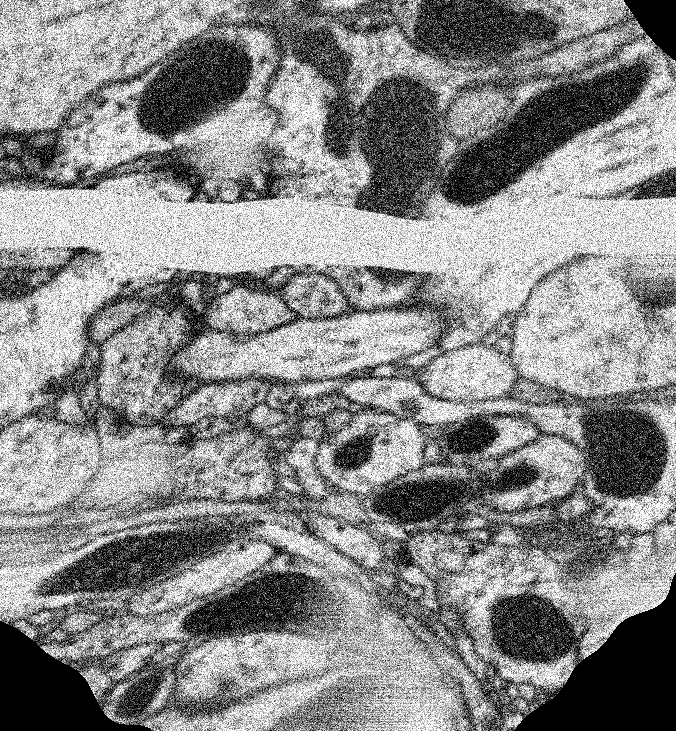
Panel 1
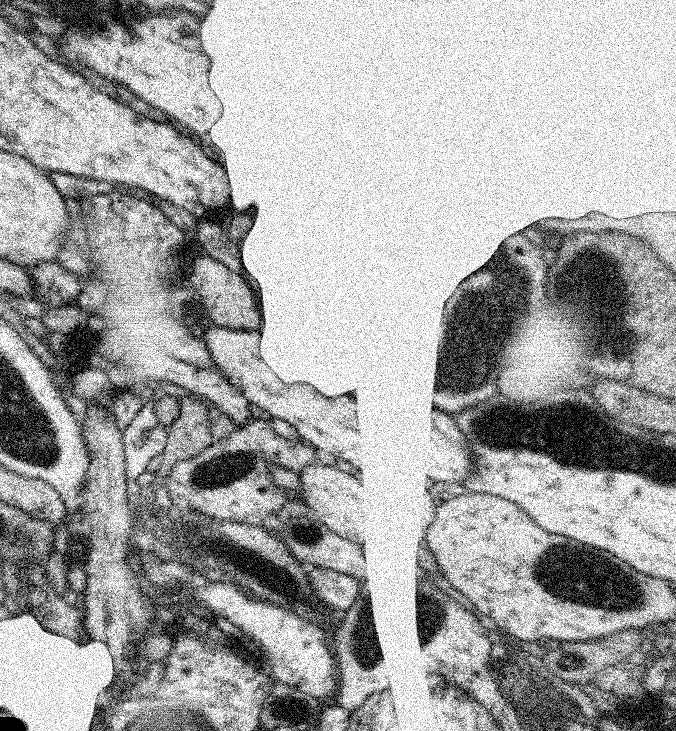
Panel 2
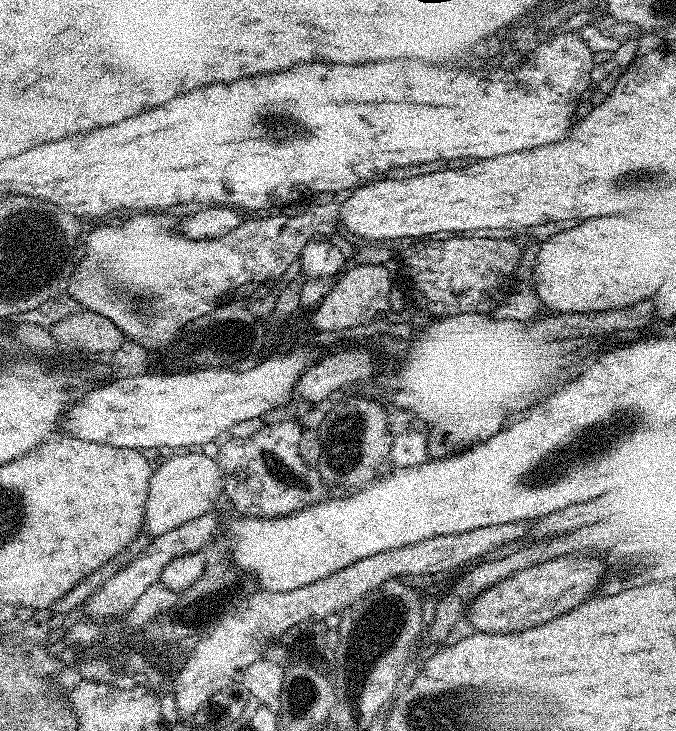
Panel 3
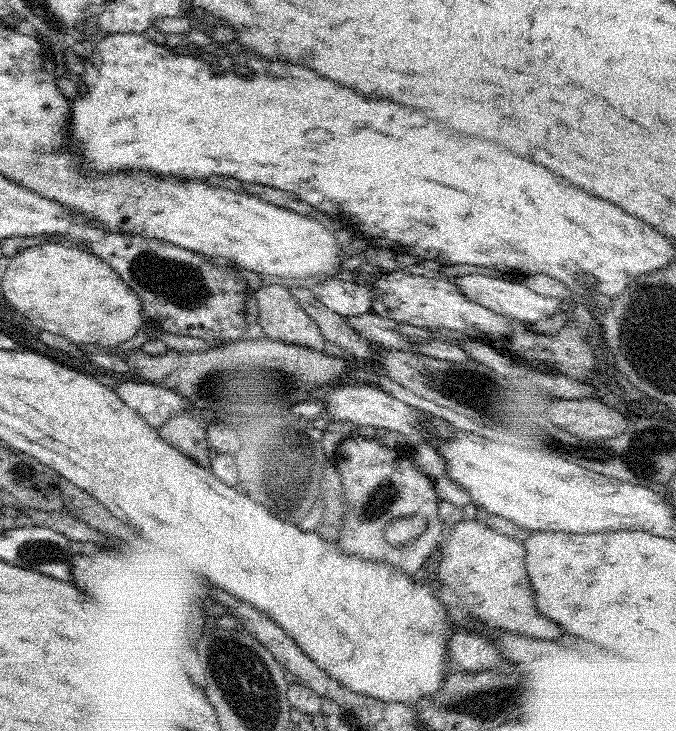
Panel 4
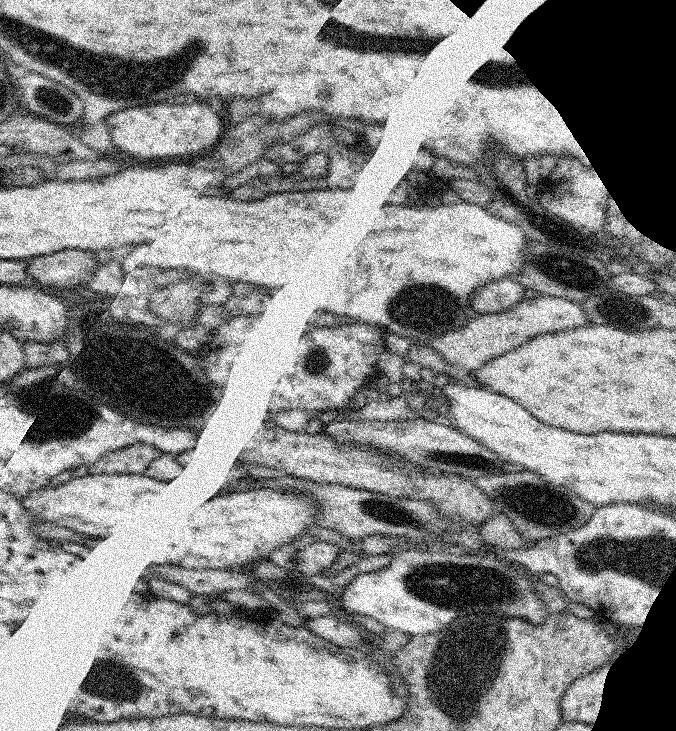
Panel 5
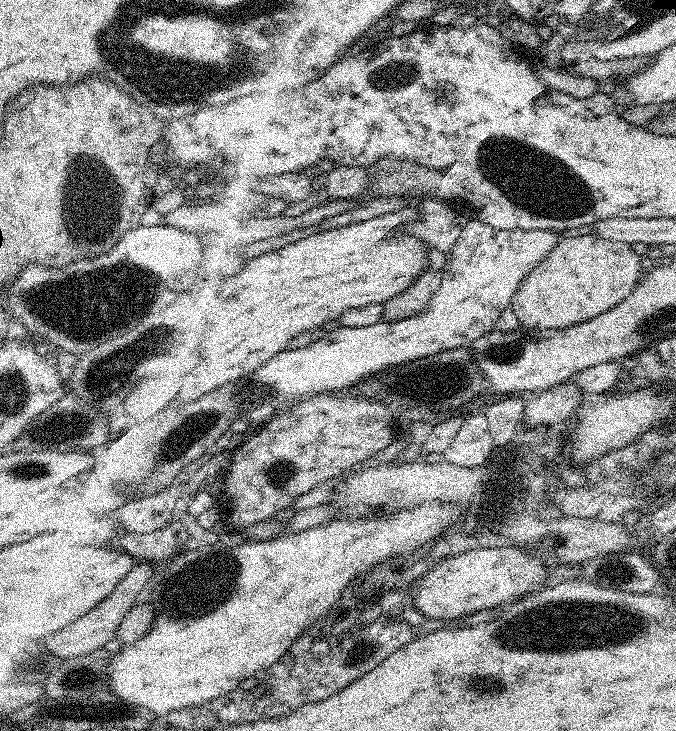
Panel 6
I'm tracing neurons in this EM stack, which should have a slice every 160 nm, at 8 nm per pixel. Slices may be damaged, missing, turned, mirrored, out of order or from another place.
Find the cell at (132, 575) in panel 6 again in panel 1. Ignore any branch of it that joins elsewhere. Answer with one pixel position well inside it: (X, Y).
(474, 373)

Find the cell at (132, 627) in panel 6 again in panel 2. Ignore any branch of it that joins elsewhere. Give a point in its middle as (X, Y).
(340, 590)

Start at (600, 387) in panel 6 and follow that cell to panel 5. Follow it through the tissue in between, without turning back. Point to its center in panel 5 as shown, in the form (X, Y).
(8, 271)

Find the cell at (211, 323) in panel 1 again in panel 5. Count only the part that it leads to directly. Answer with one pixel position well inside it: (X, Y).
(135, 459)

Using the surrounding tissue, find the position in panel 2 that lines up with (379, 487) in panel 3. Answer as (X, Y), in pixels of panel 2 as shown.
(150, 468)

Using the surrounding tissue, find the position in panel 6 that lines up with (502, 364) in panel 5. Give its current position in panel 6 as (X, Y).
(124, 572)

